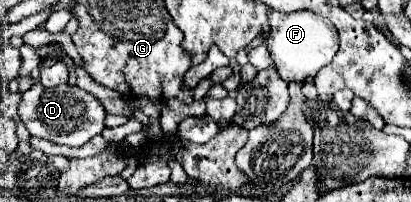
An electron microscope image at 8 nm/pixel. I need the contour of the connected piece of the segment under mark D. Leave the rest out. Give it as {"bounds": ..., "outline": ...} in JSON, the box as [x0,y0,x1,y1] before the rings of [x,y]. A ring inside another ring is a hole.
{"bounds":[18,83,106,147],"outline":[[[34,83],[28,91],[22,93],[18,113],[32,137],[48,139],[52,143],[68,145],[68,147],[82,147],[84,143],[90,141],[90,137],[100,135],[106,129],[106,123],[104,123],[106,111],[102,103],[88,91],[68,83],[56,85],[52,89],[46,89],[40,83]]]}

